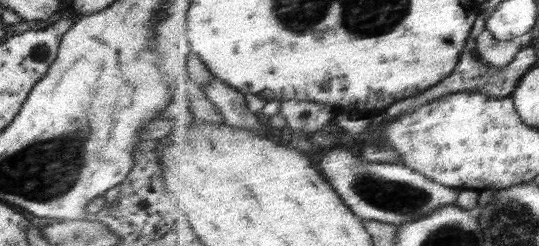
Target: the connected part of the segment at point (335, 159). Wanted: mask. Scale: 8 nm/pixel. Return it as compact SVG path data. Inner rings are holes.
M347 148L329 150L318 167L326 181L333 184L333 188L342 195L342 200L353 212L363 219L402 226L417 222L423 216L429 216L447 204L457 204L462 191L460 187L451 188L449 185L441 184L405 164L370 162L363 157L355 156Z

